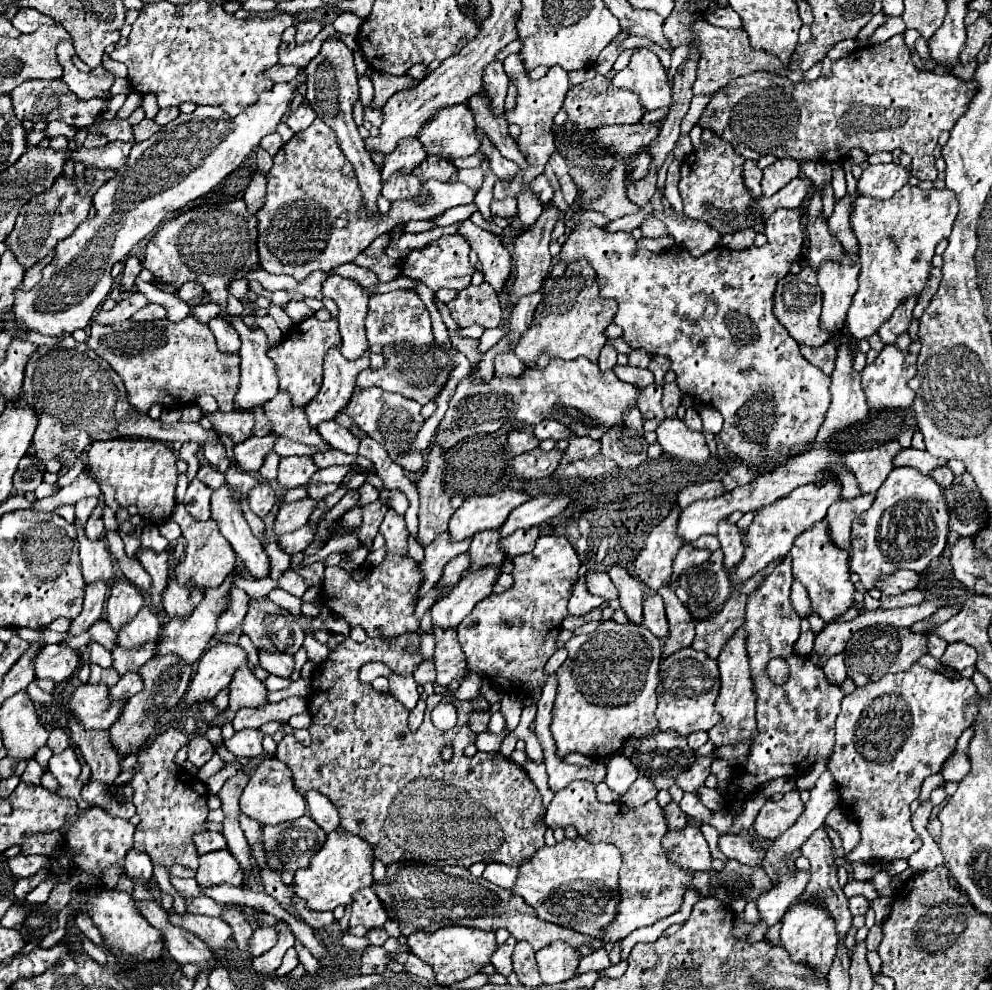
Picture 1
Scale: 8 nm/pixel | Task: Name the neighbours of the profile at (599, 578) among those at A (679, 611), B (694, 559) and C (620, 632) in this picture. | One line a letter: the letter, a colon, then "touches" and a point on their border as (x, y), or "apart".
A: apart
B: apart
C: apart

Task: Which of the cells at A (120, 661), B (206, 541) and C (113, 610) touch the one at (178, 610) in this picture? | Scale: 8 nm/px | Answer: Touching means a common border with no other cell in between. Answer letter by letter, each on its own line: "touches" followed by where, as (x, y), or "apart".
A: apart
B: touches (179, 582)
C: apart

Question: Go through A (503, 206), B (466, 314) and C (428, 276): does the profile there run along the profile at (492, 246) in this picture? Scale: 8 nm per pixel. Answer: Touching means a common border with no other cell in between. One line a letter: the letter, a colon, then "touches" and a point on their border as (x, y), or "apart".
A: apart
B: touches (492, 287)
C: touches (465, 240)

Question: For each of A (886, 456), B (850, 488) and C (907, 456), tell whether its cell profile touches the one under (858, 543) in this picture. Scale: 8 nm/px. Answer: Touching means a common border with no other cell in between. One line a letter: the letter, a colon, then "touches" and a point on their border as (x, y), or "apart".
A: touches (884, 479)
B: apart
C: touches (911, 467)

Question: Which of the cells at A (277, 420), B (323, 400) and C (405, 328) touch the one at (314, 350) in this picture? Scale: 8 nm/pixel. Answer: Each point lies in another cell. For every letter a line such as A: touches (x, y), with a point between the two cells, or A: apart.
A: touches (290, 398)
B: touches (322, 377)
C: apart

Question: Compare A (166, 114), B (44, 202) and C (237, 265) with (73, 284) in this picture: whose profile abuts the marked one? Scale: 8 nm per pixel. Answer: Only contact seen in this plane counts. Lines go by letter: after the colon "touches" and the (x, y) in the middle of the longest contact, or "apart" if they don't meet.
A: touches (170, 121)
B: touches (69, 235)
C: touches (161, 223)

